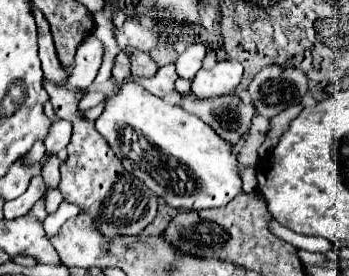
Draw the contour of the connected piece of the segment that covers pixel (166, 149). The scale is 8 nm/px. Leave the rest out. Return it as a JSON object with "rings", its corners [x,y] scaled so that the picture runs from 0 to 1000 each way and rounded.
{"rings":[[[350,293],[332,308],[332,337],[304,351],[298,402],[275,431],[281,482],[304,504],[327,562],[350,583],[355,612],[378,627],[384,641],[407,649],[407,663],[436,685],[453,714],[464,714],[487,750],[504,757],[607,757],[653,743],[676,707],[693,692],[693,620],[682,591],[682,554],[670,525],[653,511],[636,511],[602,453],[556,424],[550,409],[533,409],[516,380],[476,373],[470,359],[436,344],[430,330],[407,322],[407,308],[384,293]]]}

